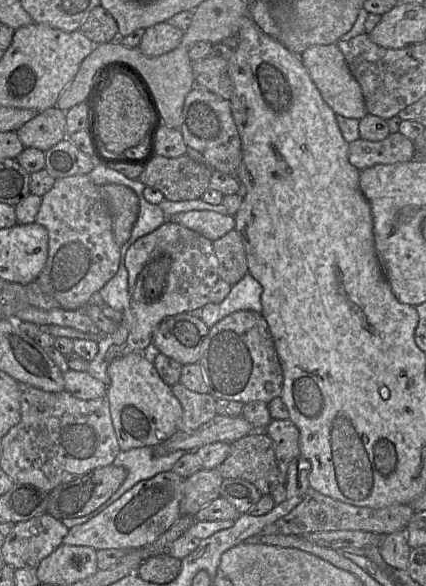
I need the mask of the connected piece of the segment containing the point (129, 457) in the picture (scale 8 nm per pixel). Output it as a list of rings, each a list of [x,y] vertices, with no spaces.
[[[146,446],[120,451],[112,464],[125,468],[127,477],[118,490],[95,511],[82,517],[65,518],[61,522],[68,529],[87,522],[115,502],[138,482],[150,479],[158,473],[170,471],[174,464],[187,453],[187,451],[181,449],[164,456],[155,456],[155,449],[155,446]]]

